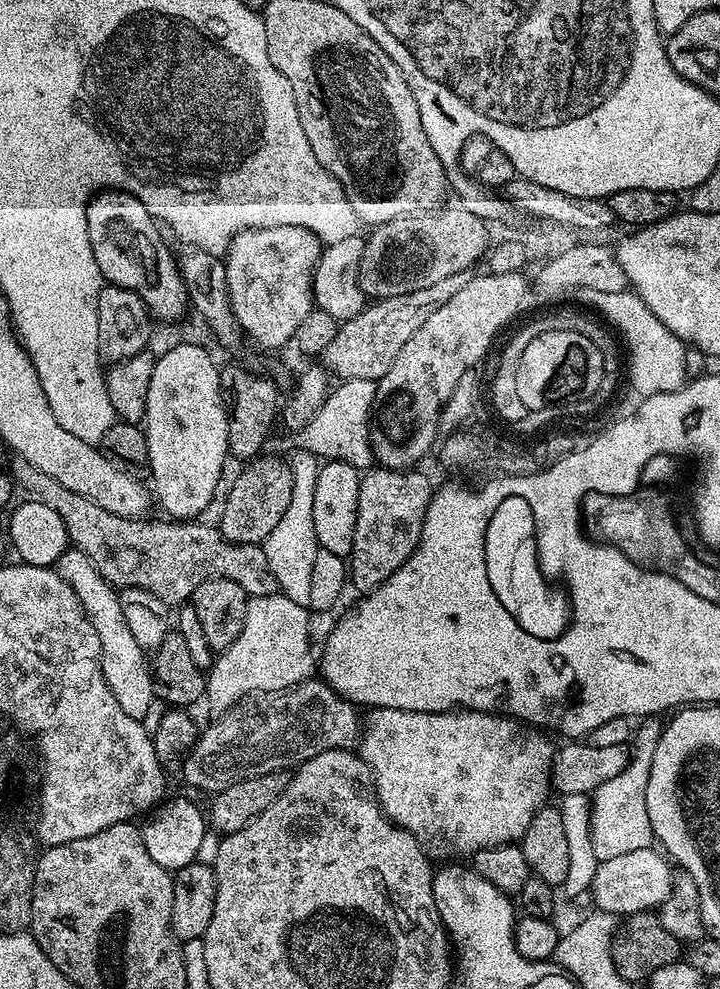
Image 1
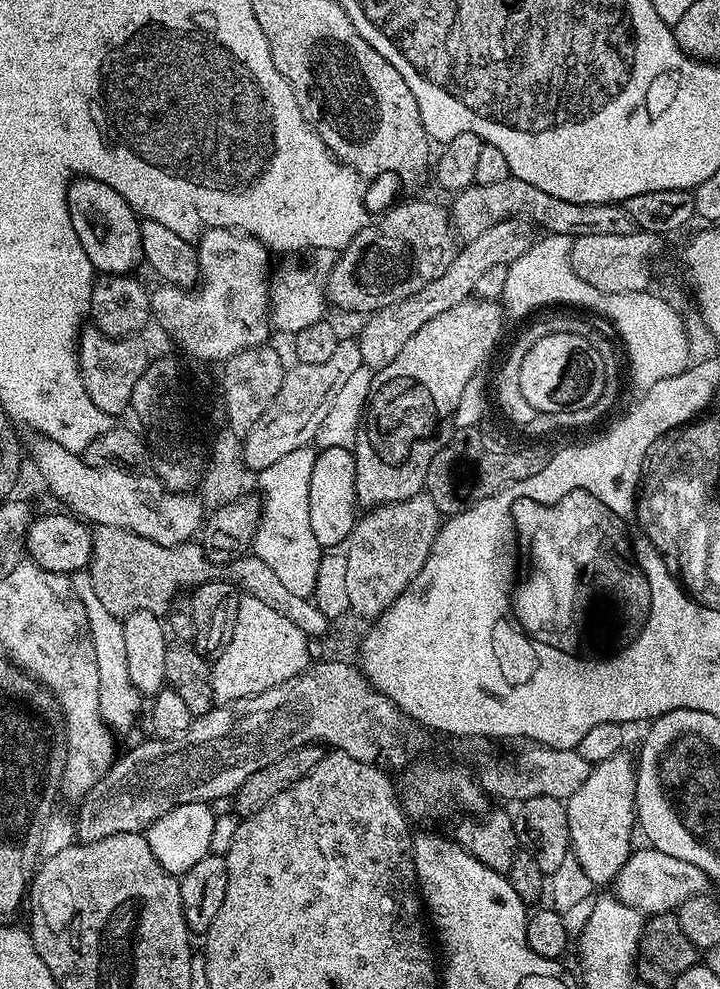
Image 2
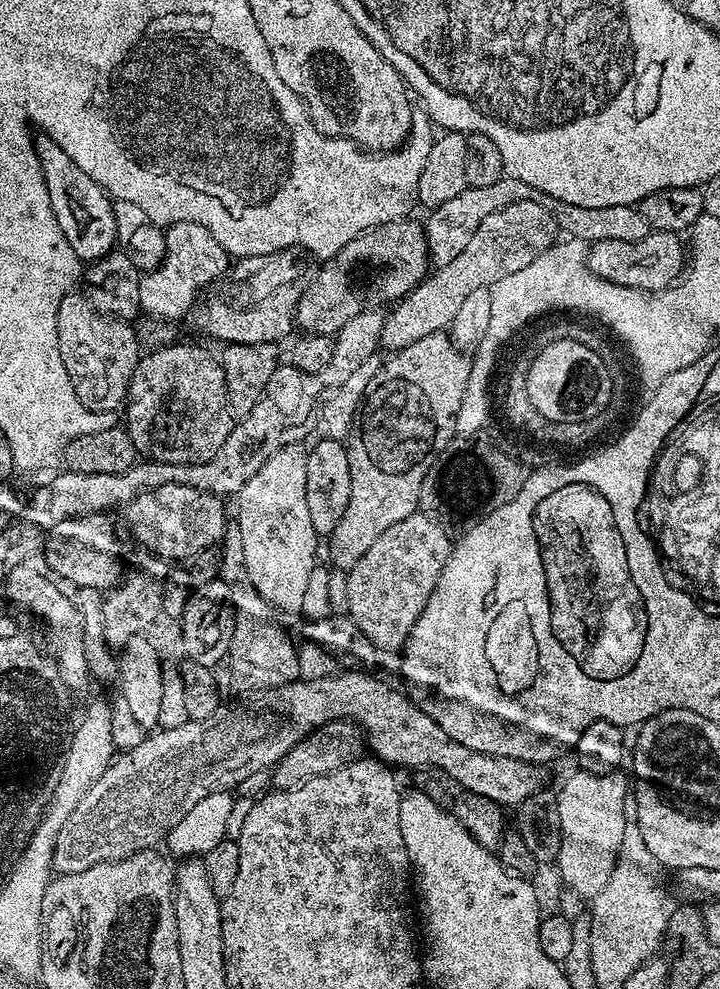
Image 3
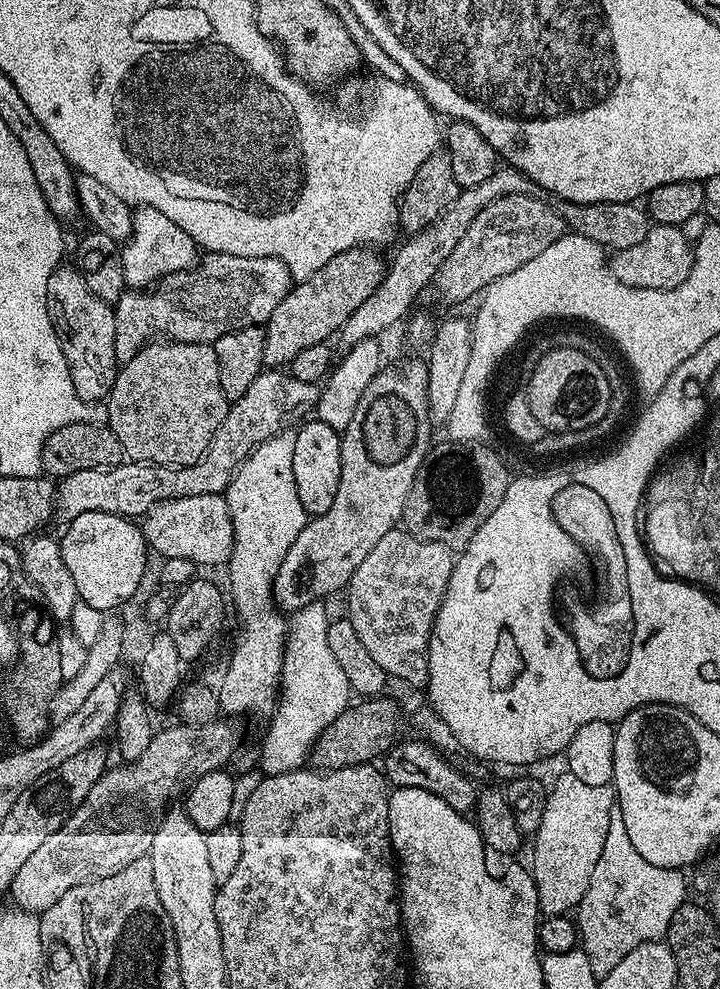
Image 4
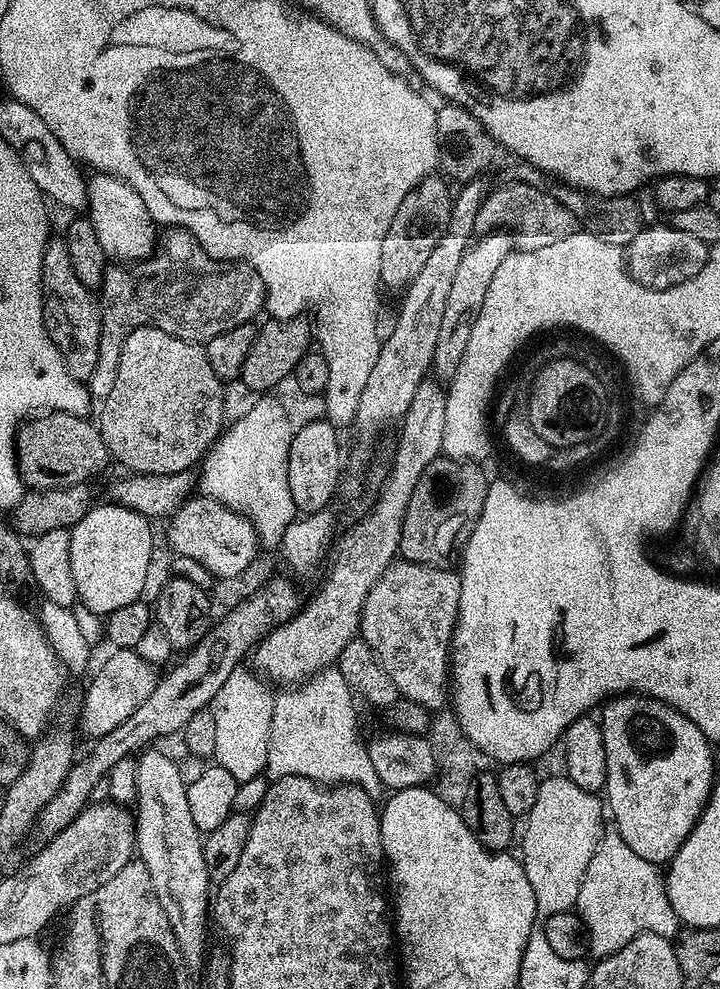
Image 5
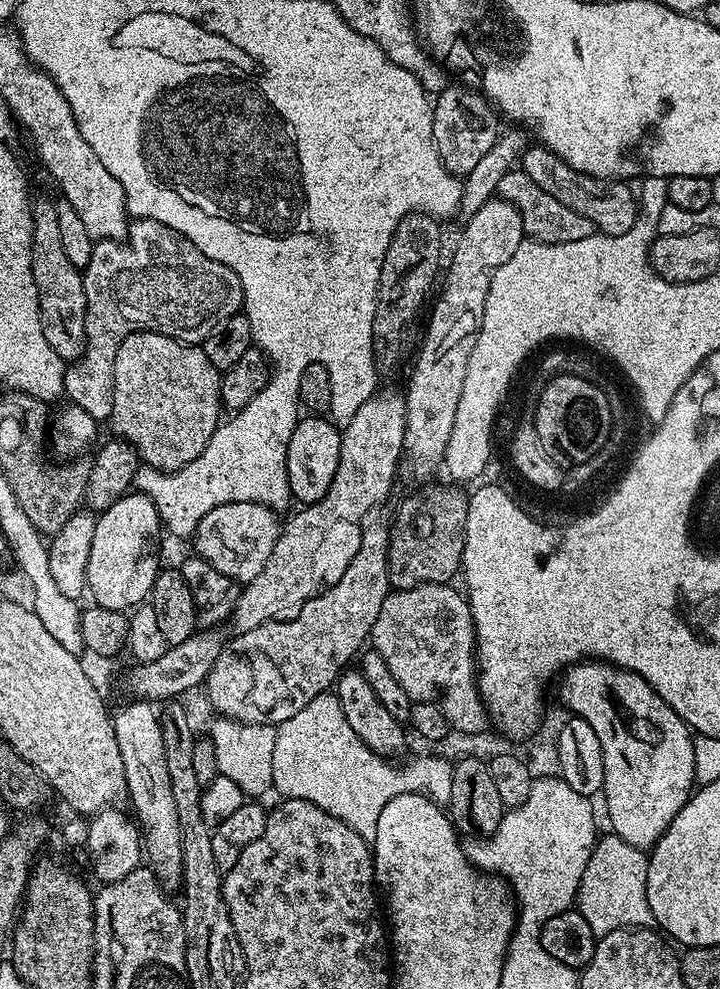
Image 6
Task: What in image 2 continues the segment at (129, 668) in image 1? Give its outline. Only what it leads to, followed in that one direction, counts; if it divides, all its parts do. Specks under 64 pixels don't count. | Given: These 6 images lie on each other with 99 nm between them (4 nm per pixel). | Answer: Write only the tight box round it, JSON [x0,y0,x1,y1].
[78,582,142,733]

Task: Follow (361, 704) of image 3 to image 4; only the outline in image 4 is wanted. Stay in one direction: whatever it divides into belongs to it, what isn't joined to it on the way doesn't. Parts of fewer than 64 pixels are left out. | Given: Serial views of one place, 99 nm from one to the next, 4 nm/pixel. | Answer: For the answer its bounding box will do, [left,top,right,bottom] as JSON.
[10,718,240,914]

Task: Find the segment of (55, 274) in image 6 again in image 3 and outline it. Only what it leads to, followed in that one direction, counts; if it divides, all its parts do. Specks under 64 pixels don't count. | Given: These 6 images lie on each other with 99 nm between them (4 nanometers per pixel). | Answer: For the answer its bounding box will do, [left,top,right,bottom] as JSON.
[58,290,142,414]

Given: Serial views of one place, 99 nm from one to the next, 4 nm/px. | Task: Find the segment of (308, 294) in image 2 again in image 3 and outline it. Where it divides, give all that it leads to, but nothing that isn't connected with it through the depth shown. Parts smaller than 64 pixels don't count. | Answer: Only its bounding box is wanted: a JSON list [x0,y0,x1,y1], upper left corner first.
[191,248,318,344]

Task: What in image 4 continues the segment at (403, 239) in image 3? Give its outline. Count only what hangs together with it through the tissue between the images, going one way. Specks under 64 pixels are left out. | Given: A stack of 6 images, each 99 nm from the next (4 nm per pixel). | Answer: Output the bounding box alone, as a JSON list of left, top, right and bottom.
[264,246,386,366]

